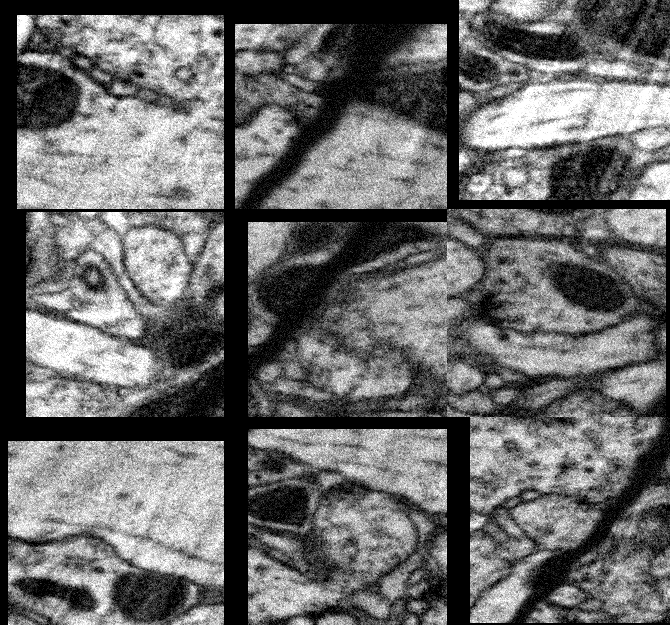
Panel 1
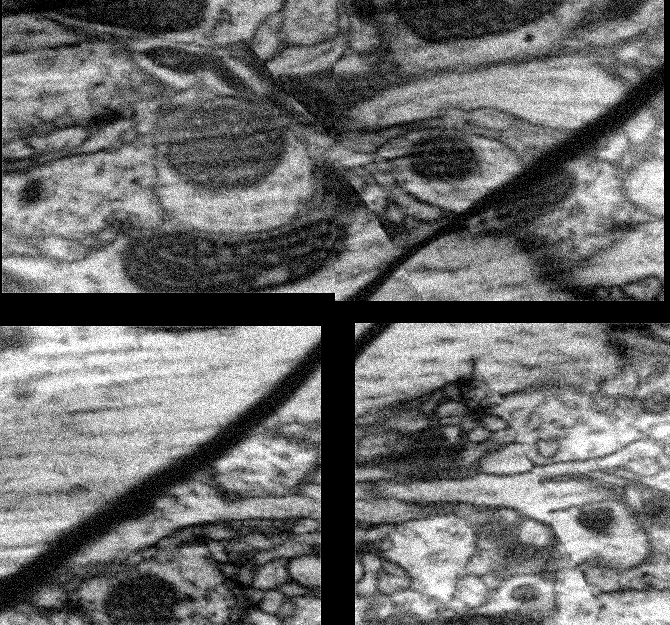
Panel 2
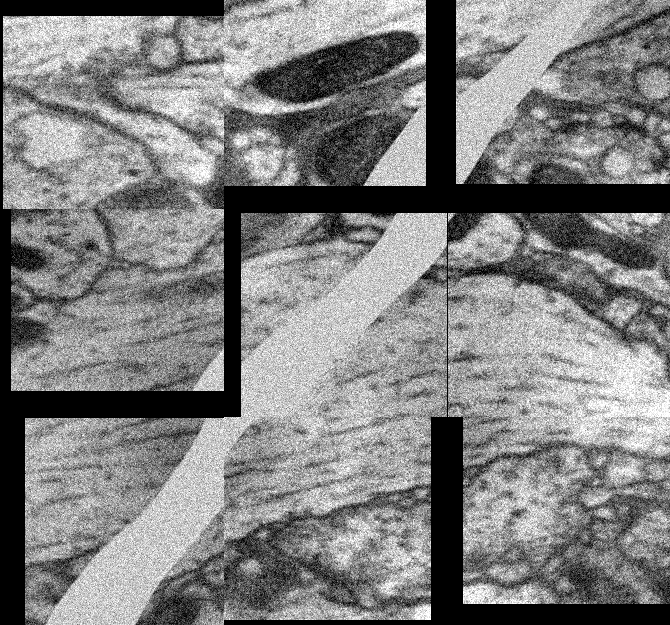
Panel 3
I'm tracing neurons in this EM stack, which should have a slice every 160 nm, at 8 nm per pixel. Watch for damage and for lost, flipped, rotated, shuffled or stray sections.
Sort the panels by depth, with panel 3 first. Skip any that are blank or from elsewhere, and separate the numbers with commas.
3, 2, 1

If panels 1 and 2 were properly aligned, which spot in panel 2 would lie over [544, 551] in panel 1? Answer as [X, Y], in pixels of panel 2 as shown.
[627, 507]

